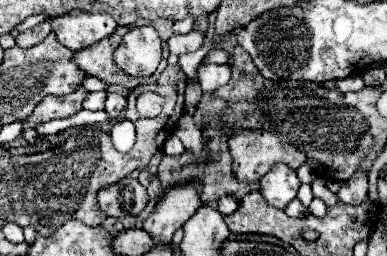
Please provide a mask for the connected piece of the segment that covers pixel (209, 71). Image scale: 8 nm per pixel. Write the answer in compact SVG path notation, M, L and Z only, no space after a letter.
M201 64L197 76L203 92L215 92L219 86L229 82L231 68L227 64Z

